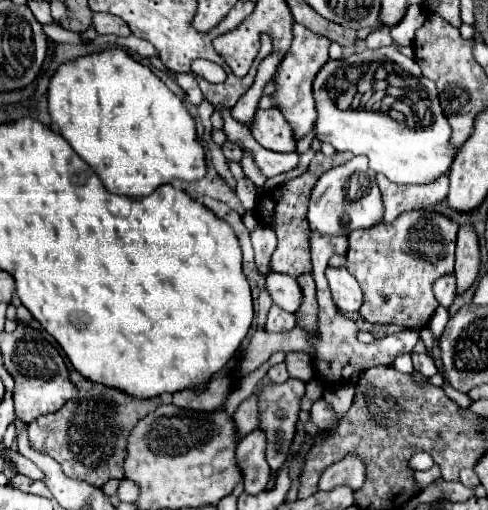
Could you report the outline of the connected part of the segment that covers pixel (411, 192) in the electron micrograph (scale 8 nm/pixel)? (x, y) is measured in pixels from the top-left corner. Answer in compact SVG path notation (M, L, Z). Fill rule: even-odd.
M377 174L377 184L383 194L383 204L385 204L383 222L393 222L399 214L409 212L409 210L431 208L443 202L449 192L447 176L425 186L399 186L399 184L389 182L383 174Z

